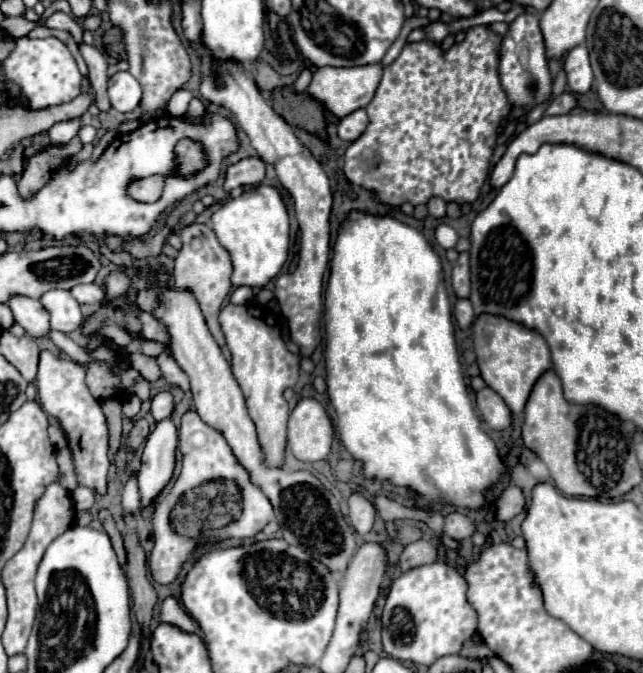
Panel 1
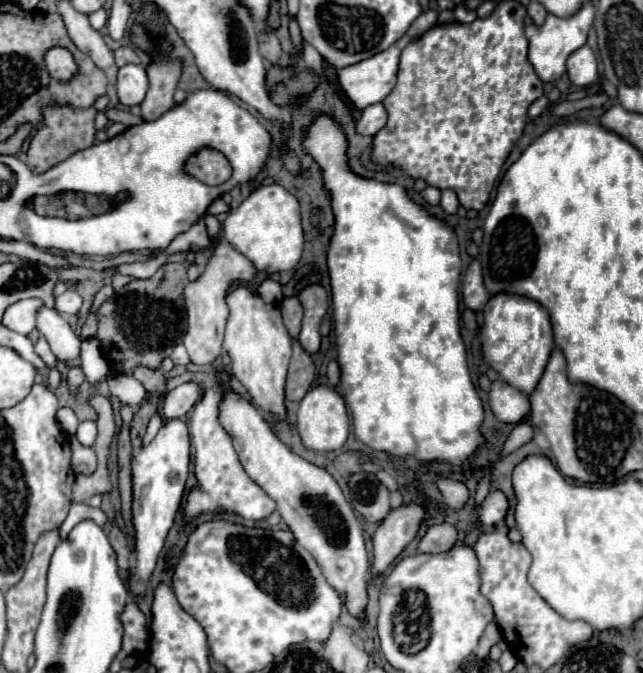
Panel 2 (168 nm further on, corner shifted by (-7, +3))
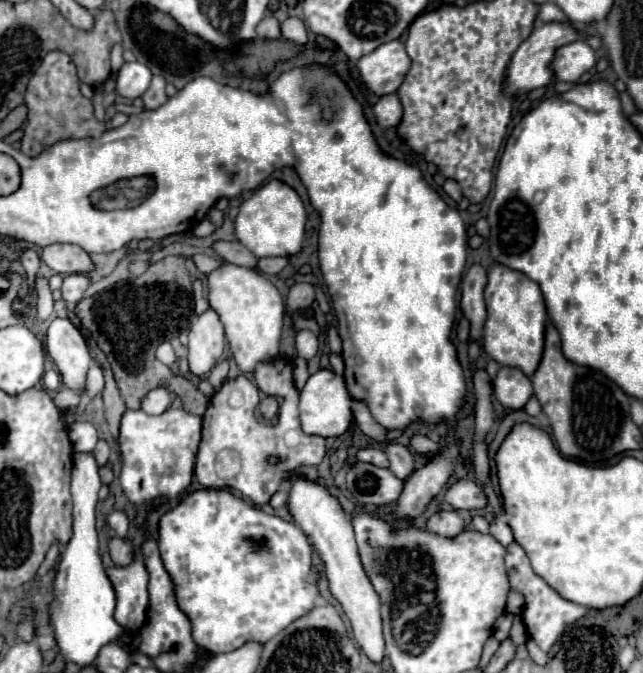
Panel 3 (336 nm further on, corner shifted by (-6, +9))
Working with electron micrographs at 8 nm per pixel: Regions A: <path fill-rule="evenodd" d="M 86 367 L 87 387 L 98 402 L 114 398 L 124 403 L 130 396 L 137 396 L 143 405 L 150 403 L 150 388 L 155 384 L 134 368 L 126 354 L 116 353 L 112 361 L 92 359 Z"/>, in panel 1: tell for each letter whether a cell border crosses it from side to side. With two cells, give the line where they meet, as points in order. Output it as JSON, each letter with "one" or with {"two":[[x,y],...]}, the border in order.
{"A":"one"}

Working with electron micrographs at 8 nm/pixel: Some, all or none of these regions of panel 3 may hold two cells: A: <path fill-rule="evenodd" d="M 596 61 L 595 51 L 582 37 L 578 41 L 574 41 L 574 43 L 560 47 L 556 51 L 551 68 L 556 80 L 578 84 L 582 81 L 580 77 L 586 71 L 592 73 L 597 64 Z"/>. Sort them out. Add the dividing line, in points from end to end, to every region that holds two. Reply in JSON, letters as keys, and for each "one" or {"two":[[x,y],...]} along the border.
{"A":"one"}

